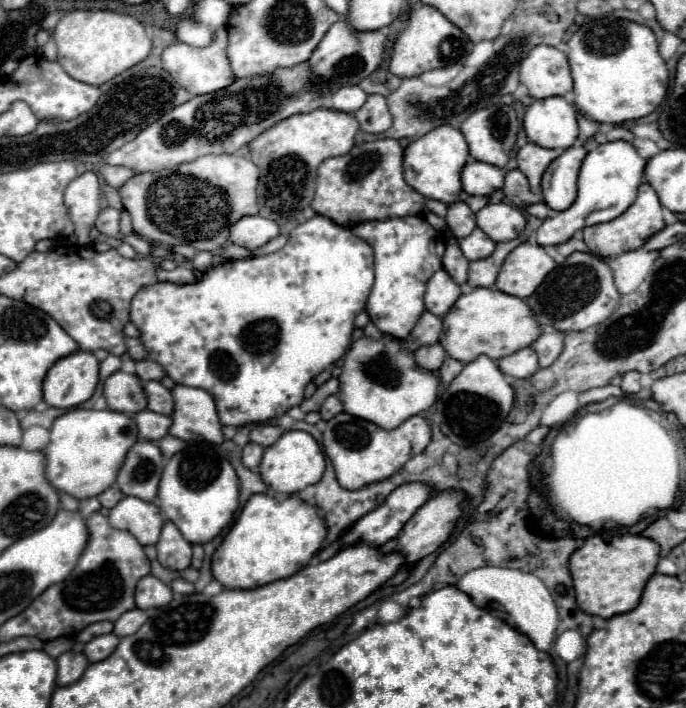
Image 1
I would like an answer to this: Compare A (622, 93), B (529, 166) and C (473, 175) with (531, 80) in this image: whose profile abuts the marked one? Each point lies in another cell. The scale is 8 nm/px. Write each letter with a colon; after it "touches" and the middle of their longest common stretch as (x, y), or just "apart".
A: touches (571, 74)
B: apart
C: apart

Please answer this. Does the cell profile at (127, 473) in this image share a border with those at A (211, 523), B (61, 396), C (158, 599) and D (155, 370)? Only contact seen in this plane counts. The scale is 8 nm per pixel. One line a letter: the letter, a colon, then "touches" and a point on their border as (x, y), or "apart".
A: touches (162, 470)
B: apart
C: apart
D: apart

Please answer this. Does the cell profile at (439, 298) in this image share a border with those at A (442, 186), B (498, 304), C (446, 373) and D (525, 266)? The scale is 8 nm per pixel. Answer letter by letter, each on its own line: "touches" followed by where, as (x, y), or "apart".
A: apart
B: touches (453, 303)
C: apart
D: apart

